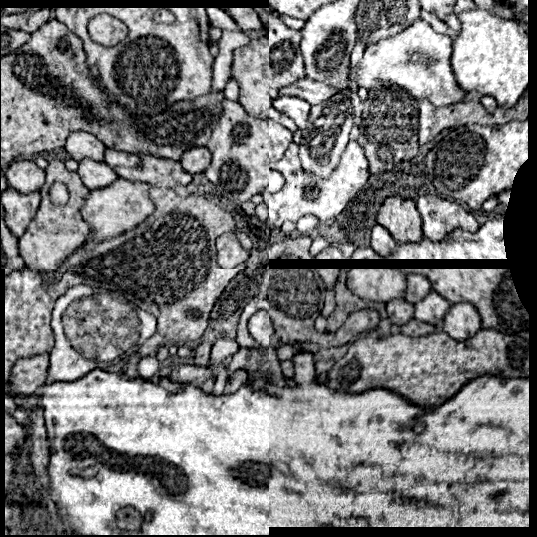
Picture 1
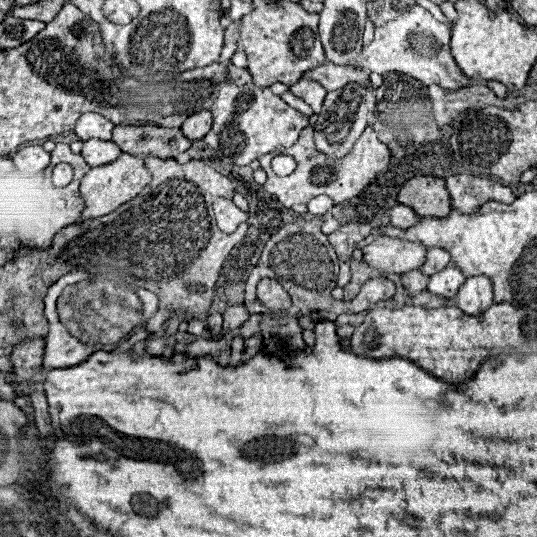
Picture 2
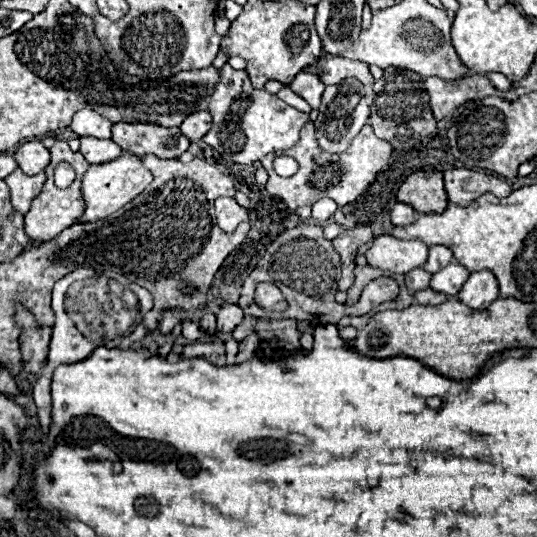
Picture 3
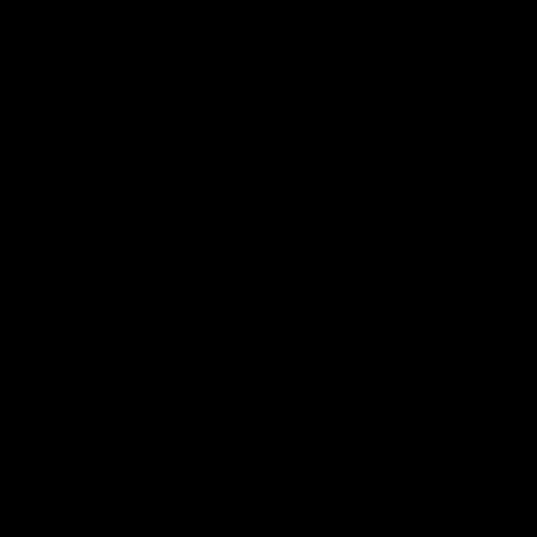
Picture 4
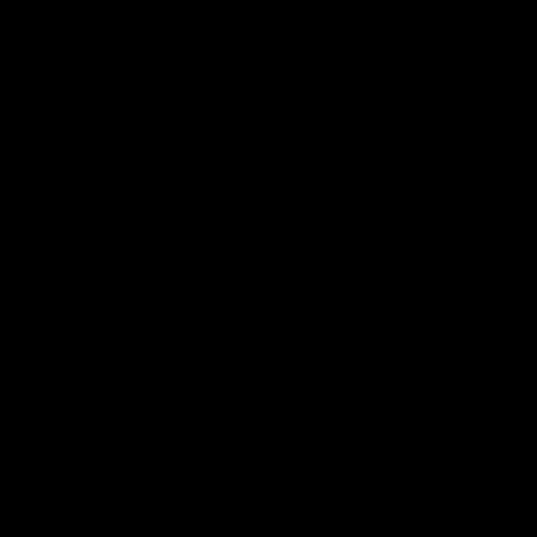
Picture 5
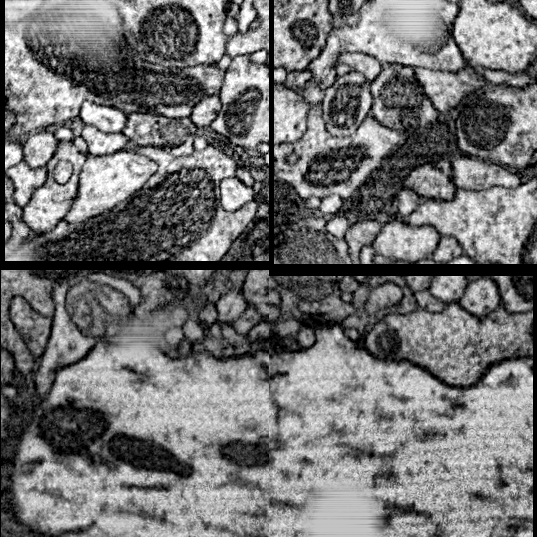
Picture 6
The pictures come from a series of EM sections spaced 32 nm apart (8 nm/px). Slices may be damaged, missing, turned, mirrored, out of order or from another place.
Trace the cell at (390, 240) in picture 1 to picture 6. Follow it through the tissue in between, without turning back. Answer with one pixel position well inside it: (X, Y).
(408, 201)

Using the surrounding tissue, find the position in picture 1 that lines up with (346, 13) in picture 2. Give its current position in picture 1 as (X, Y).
(333, 28)

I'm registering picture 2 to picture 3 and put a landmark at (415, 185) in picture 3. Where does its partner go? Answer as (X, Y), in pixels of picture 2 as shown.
(417, 187)

